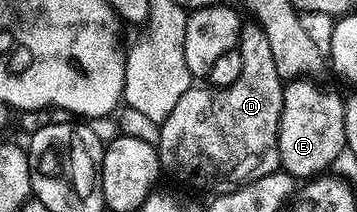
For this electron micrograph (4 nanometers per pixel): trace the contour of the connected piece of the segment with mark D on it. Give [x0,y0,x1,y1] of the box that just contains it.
[157,23,284,195]

